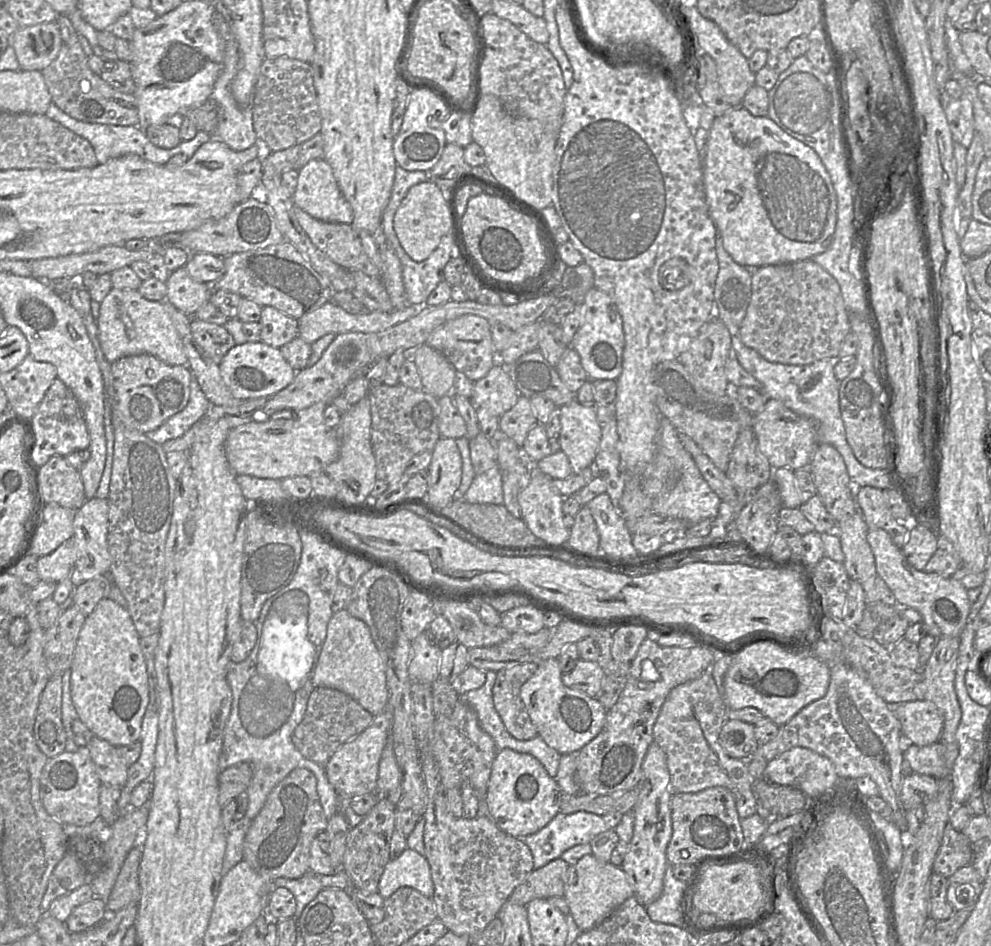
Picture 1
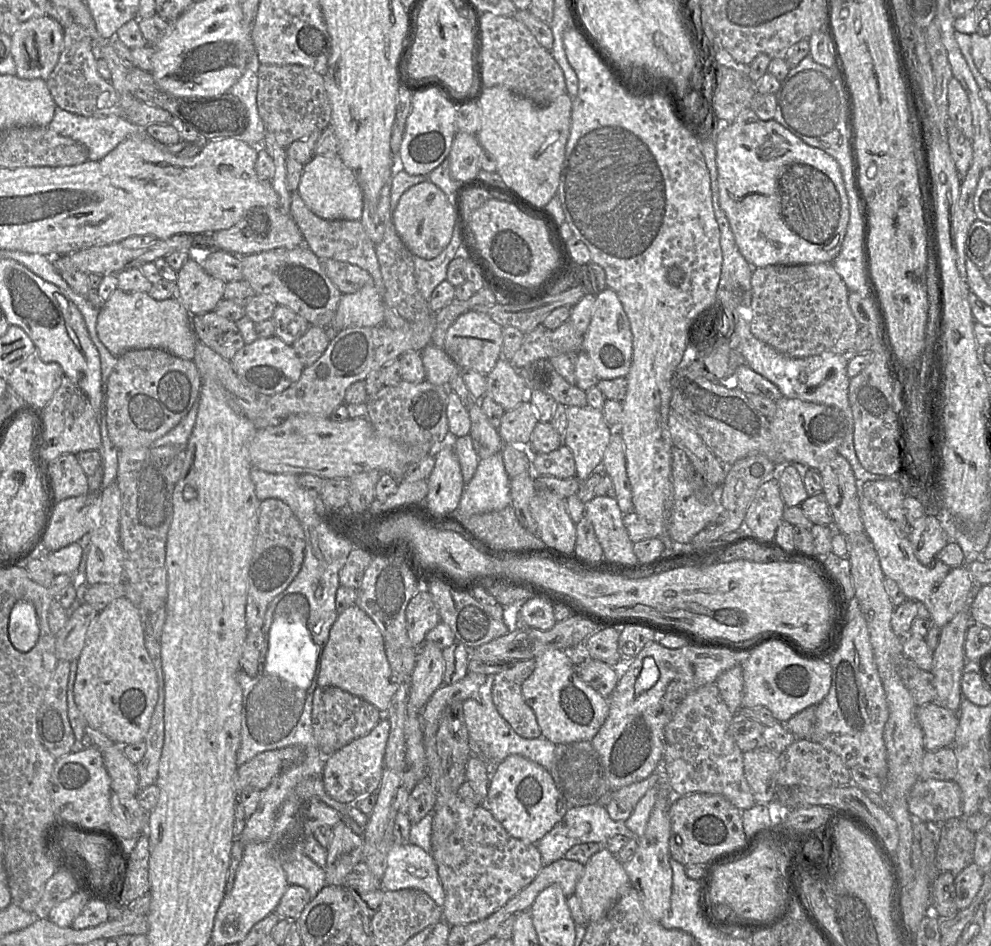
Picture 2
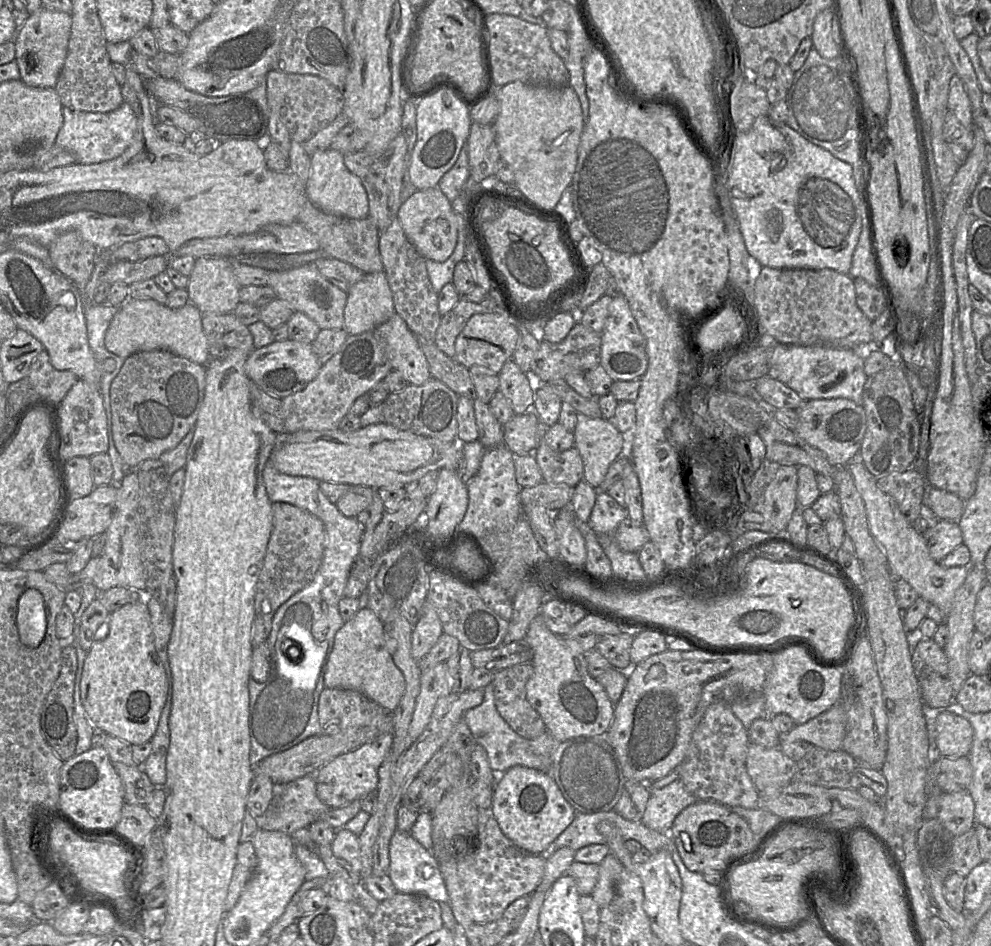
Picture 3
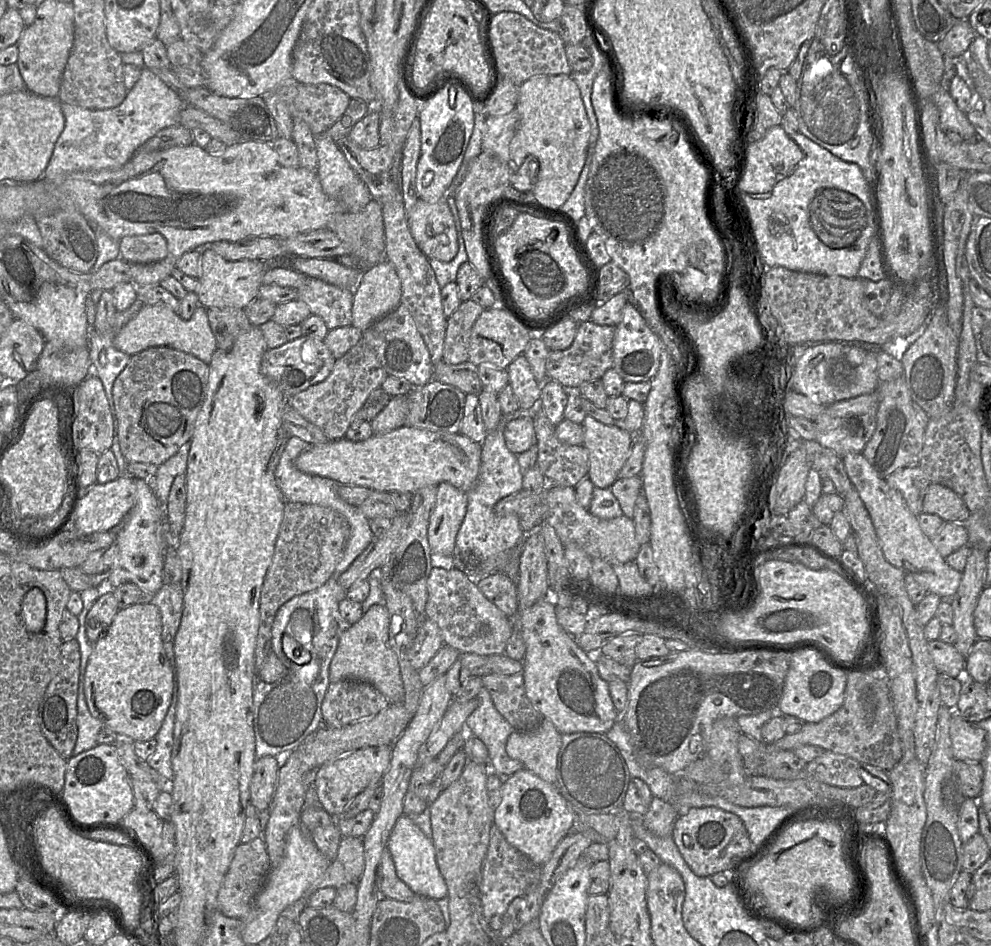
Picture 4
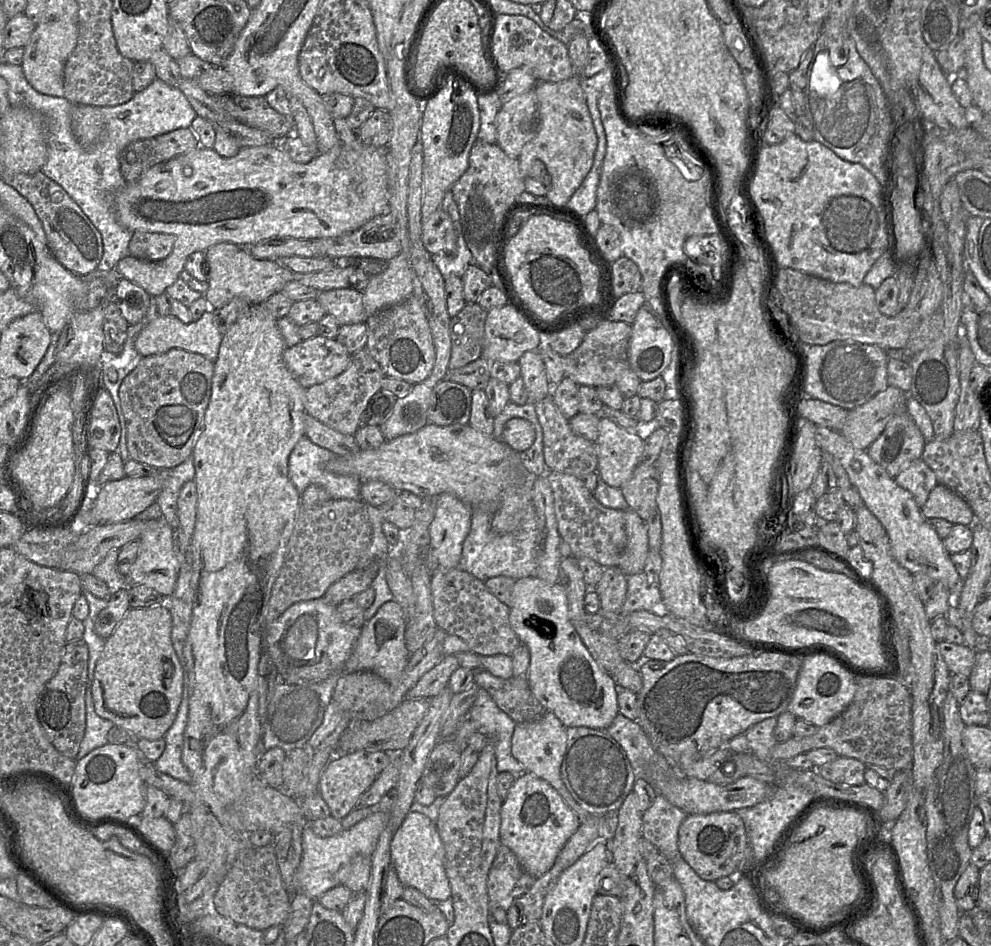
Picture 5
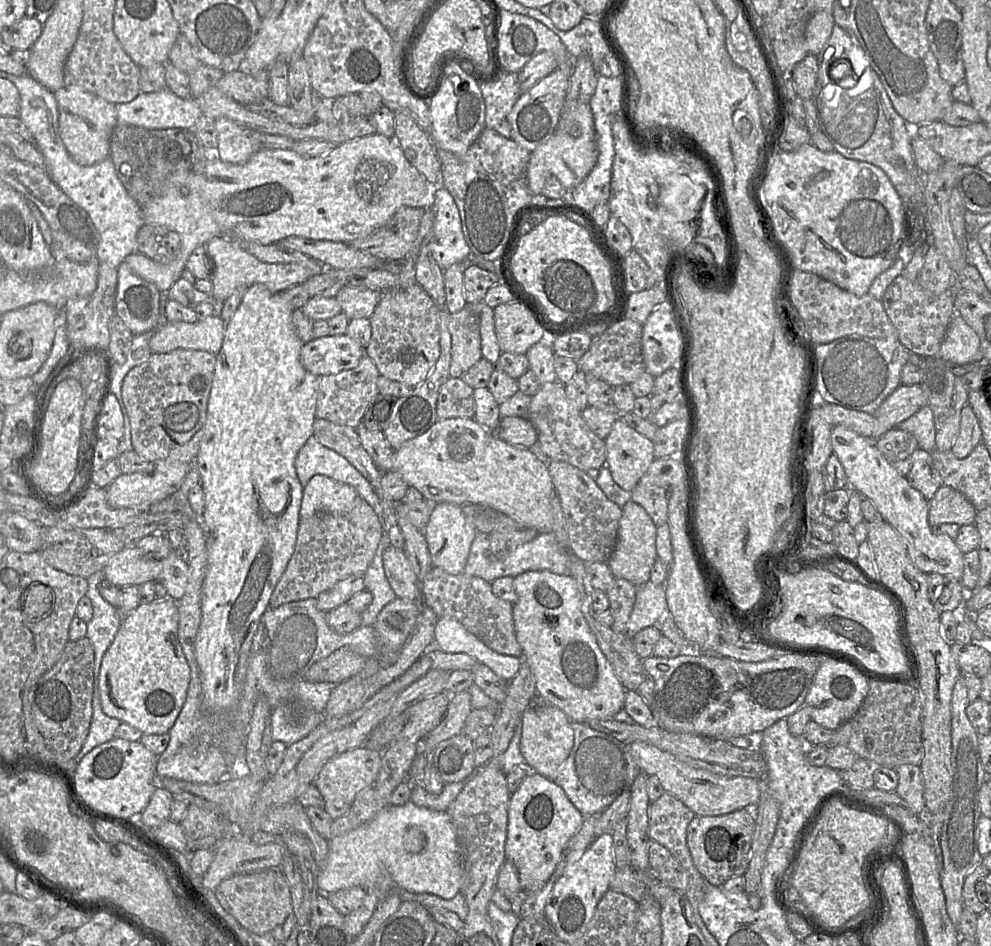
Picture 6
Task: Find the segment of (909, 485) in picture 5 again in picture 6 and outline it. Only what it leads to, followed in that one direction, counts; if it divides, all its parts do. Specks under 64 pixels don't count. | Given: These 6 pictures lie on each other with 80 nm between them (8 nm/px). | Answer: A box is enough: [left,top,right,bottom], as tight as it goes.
[905,448,943,501]

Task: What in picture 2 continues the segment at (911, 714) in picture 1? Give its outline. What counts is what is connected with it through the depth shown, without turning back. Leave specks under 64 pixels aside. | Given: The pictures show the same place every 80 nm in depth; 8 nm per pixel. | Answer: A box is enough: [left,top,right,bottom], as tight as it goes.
[917,703,959,751]

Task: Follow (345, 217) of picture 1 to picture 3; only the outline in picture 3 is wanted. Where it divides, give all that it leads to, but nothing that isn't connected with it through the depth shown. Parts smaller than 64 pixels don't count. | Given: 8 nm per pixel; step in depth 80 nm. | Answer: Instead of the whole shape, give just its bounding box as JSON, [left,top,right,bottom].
[305,148,368,219]

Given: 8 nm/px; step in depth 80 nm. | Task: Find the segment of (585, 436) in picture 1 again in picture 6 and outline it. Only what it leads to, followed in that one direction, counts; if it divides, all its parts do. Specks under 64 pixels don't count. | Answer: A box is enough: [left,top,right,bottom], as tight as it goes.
[605,419,655,492]

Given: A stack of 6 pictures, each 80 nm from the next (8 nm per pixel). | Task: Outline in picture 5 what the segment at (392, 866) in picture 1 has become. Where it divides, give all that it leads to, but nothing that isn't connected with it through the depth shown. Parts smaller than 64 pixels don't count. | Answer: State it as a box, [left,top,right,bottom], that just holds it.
[390,812,451,900]

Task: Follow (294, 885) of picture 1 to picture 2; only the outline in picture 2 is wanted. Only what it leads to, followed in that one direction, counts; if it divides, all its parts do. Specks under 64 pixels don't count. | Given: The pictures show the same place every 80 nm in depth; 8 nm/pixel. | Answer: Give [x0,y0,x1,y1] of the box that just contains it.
[282,853,326,898]

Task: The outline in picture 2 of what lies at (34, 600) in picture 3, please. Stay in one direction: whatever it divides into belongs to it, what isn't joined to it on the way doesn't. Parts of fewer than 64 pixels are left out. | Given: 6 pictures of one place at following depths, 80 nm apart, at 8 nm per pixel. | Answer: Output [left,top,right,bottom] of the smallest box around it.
[8,601,39,652]

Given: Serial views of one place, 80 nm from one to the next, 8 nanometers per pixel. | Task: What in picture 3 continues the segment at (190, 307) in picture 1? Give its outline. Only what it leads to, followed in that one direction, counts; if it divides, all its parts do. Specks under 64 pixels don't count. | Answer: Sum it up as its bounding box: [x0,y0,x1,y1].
[186,256,240,313]

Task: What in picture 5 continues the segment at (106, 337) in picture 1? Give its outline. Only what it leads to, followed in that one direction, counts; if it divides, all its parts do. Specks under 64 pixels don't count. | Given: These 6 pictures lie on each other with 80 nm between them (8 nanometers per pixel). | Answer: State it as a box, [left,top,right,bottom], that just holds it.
[135,310,223,362]

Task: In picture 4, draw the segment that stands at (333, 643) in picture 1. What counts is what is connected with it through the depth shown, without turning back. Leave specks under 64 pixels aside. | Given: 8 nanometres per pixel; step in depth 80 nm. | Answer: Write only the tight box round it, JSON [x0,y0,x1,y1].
[329,604,403,703]

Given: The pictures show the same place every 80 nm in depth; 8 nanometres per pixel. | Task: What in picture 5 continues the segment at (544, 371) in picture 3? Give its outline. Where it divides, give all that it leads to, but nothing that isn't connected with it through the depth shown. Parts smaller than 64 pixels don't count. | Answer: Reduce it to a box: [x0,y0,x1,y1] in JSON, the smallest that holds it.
[565,319,631,387]

